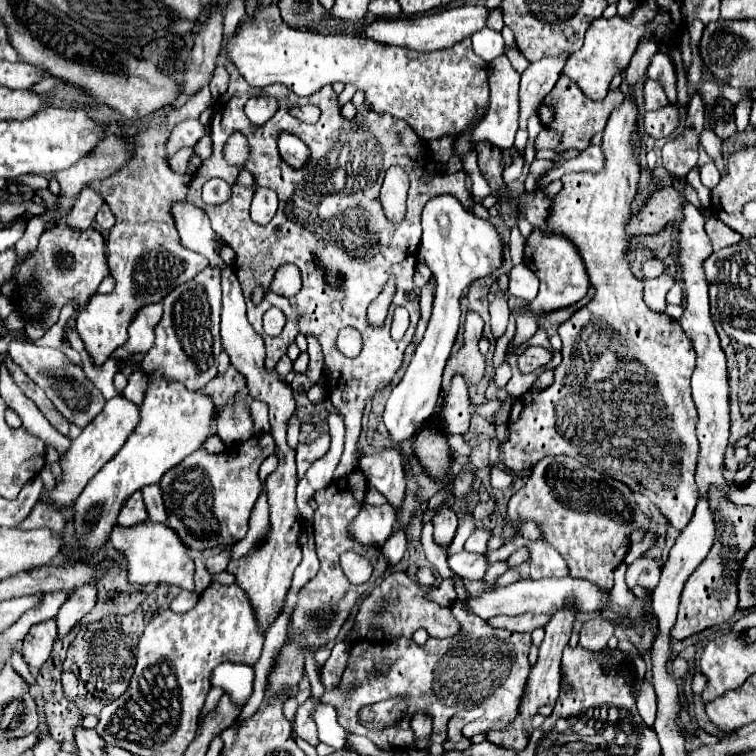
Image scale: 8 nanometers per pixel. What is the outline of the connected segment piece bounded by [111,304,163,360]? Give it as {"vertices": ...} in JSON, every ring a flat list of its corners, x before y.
{"vertices":[[151,304,151,306,143,306,137,314,135,320,131,320,129,324,129,340,127,344,123,344,123,348,117,348,111,358,115,360,135,360,141,354,147,354,147,350,153,346,153,338,155,338,155,324,159,324,163,314,161,304]]}

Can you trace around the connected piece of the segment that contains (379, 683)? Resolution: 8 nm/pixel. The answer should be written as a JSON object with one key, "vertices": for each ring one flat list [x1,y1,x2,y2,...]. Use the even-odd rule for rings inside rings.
{"vertices":[[455,600,451,606,451,614,455,620,459,620,461,632,451,638,429,638,425,646,417,646,413,640,379,640,379,642,367,642,357,640,353,642,349,650,349,662,347,670,343,672,341,686,333,692,325,694,325,704,331,704,337,708,339,724,353,734,363,734,371,738,379,748,389,750,391,748,411,748,417,742,417,736,409,724,409,720,401,720,395,728,387,728,383,732,371,732,357,724,355,716,357,710,365,704,381,702,385,696,397,696,405,694,409,696,409,714,413,710,429,712,435,718,435,730,429,738,433,744,445,744,447,742,447,722,463,708,483,708,485,714,479,718,479,722,471,722,463,728,463,736,475,736,489,730,503,730,507,728,519,710,519,702,523,696,523,688,529,676,529,650,517,650,517,646,531,648,531,634,523,632,509,632,501,628,487,628,479,616,471,616,463,608,463,600],[375,660,387,660,391,664,391,672,387,676,367,676,367,668,375,664],[351,680,359,680,359,688,351,690]]}

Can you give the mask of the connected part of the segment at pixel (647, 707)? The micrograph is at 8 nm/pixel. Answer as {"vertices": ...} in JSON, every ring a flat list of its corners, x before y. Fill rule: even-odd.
{"vertices":[[641,680,641,688,637,692,637,708,647,726,653,726,655,722,655,692,653,686,647,680]]}

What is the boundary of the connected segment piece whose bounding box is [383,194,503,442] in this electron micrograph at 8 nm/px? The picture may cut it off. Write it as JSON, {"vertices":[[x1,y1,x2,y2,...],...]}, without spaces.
{"vertices":[[443,194,431,198,423,208,421,224,423,236,417,254,423,260,423,264,433,272,437,292,427,332,419,342,401,382,391,390,391,396,383,412,383,424,387,426,393,442,409,440,415,434,415,426,427,420,437,406,441,394,443,368,459,330,461,292,473,280,489,276,495,268,501,266,503,242,493,224,489,220,477,218,473,212,463,208,463,204,459,204,459,200,455,200,453,196]]}

